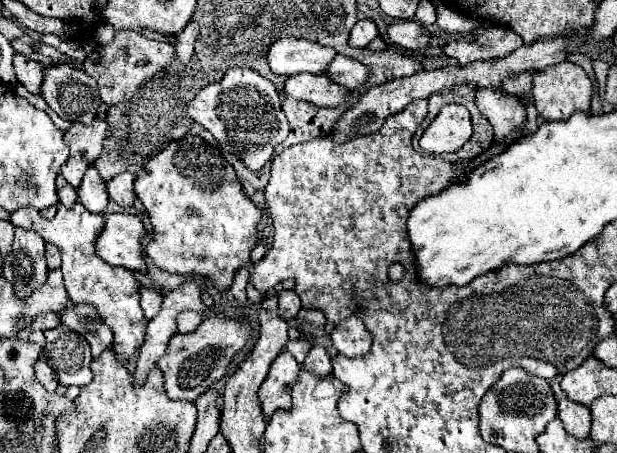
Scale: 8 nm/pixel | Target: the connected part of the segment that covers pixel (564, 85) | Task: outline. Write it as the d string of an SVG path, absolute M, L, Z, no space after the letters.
M561 62L561 64L553 64L545 70L533 72L533 90L531 92L533 92L535 108L545 120L567 120L577 110L589 112L593 86L581 66L577 66L573 62Z

